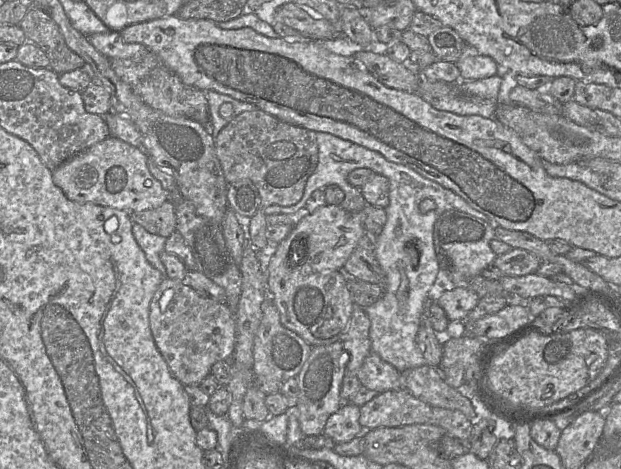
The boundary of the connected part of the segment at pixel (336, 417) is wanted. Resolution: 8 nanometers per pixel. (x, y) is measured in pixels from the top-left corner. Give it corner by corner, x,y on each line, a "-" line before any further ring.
343,402
328,418
323,433
336,443
351,441
365,431
359,423
359,418
360,407
351,402

